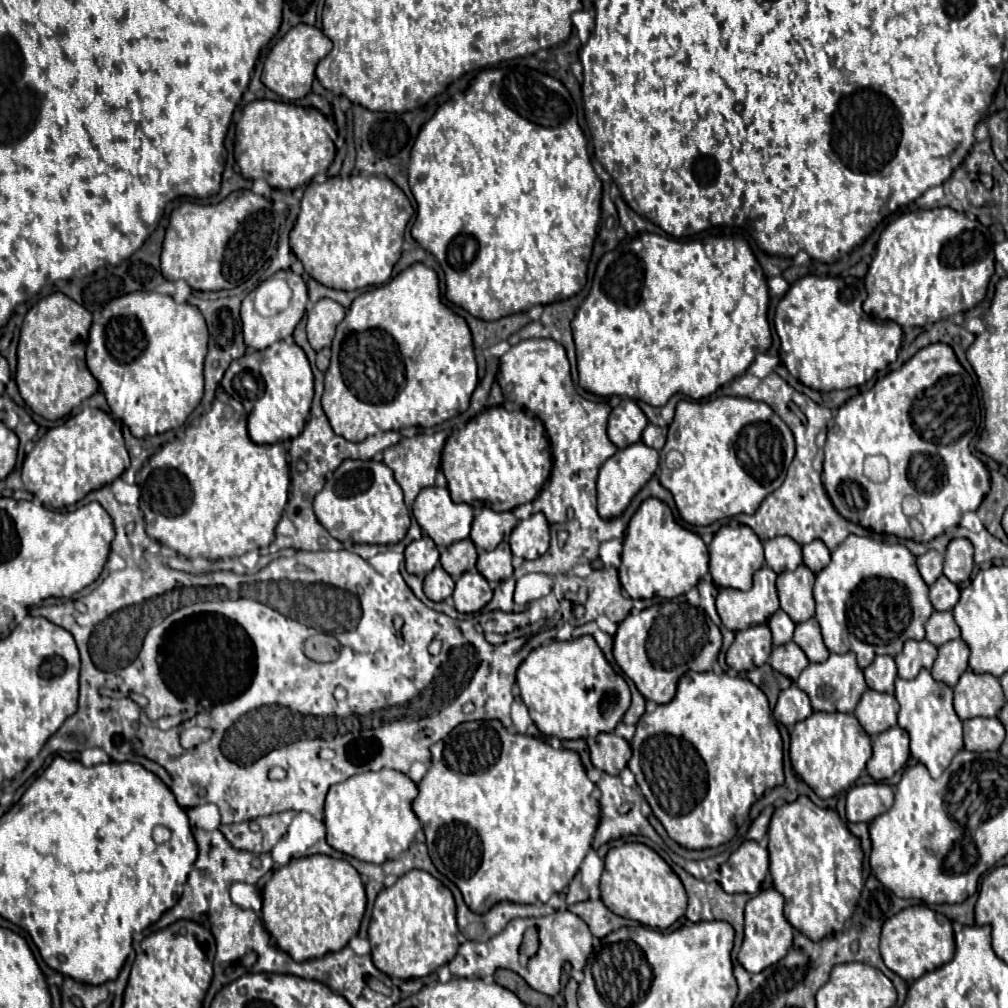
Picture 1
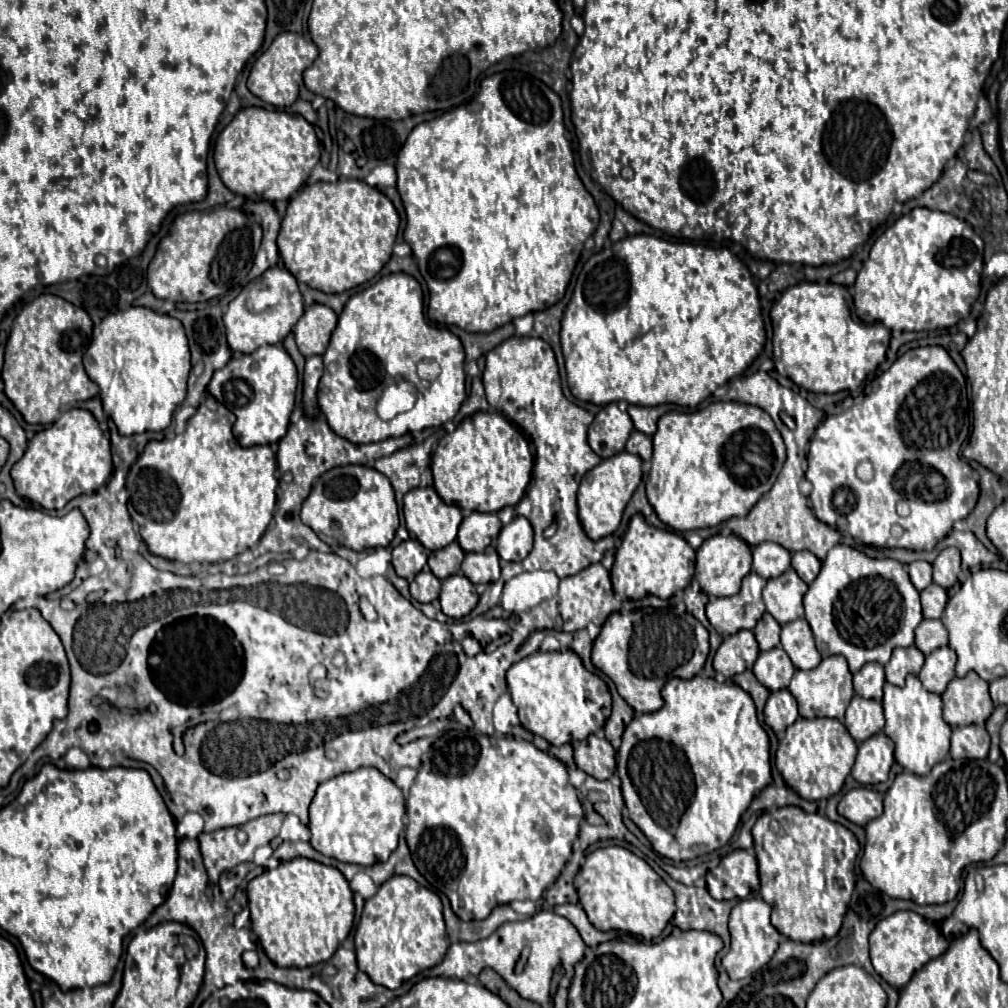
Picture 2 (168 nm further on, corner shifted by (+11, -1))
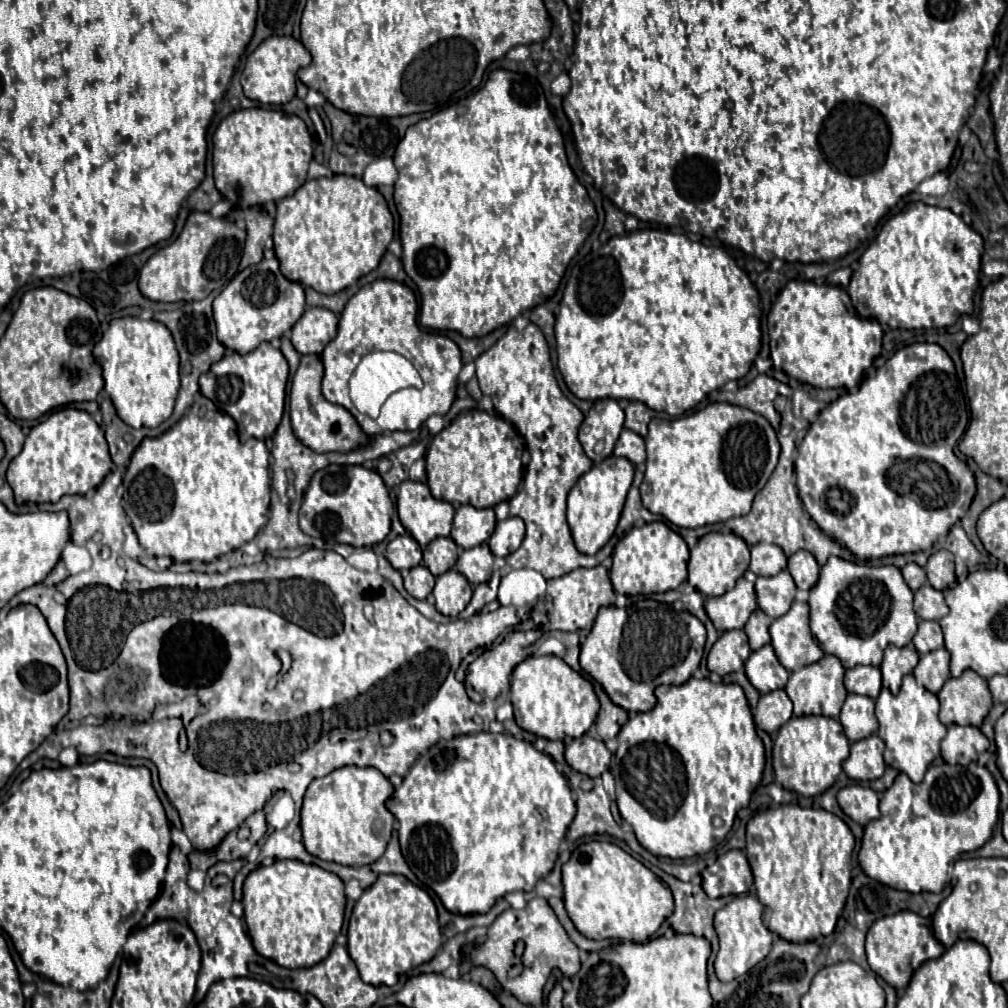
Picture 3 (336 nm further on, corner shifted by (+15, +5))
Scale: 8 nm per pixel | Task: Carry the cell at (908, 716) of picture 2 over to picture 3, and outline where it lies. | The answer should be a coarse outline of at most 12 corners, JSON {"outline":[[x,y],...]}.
{"outline":[[911,674],[877,698],[885,762],[921,782],[947,728]]}

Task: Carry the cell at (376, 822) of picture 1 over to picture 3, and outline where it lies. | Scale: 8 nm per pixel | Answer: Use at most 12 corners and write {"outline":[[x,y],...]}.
{"outline":[[343,766],[307,786],[311,856],[373,864],[395,816],[391,782]]}

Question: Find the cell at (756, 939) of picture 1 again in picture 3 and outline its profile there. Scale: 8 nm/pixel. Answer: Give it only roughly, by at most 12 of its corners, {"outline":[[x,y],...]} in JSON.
{"outline":[[735,896],[715,914],[715,974],[743,976],[769,954],[763,904]]}

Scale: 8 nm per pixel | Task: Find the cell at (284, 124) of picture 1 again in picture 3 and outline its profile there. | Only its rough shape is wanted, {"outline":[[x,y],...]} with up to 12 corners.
{"outline":[[237,110],[213,134],[237,208],[291,196],[313,140],[299,116]]}

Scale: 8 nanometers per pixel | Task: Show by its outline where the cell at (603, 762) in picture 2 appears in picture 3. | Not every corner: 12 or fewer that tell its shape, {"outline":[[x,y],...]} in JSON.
{"outline":[[585,734],[565,748],[573,770],[595,778],[609,768],[611,752]]}

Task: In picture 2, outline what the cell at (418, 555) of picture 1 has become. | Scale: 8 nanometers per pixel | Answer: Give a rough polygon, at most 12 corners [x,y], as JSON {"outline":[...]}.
{"outline":[[411,538],[393,548],[397,576],[411,582],[427,550]]}

